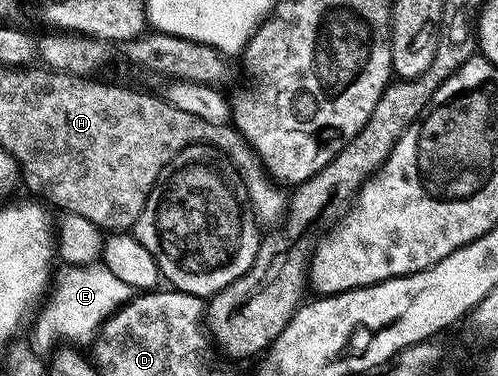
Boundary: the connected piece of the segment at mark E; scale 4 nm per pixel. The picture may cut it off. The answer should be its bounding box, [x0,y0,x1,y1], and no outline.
[30,264,134,359]

